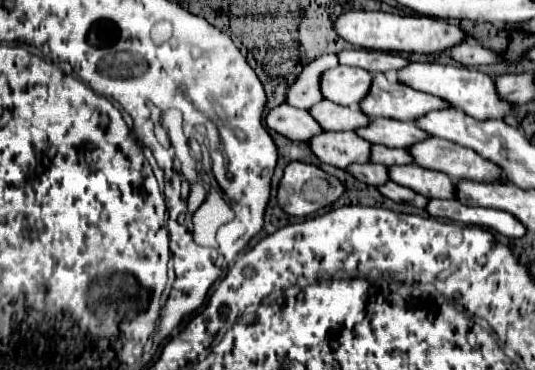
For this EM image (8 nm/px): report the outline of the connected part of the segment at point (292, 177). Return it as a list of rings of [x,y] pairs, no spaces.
[[[290,162],[278,188],[278,204],[290,216],[308,216],[334,204],[346,192],[344,184],[314,164]]]

